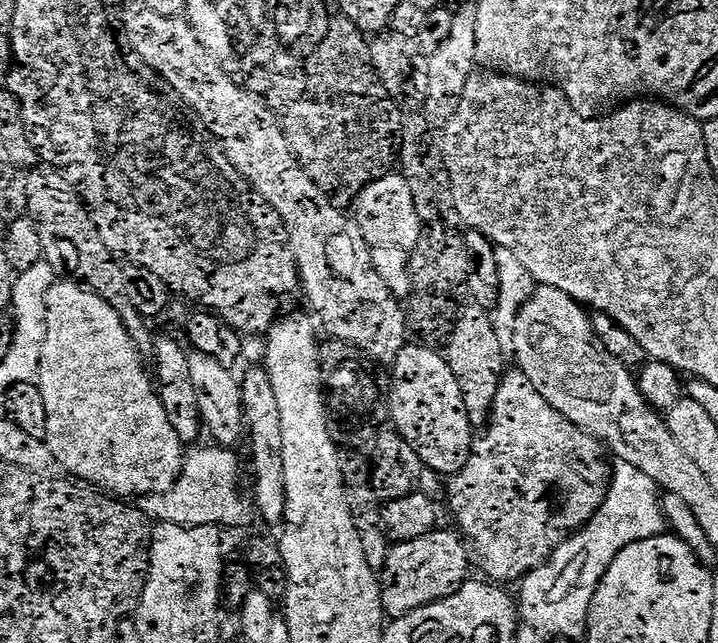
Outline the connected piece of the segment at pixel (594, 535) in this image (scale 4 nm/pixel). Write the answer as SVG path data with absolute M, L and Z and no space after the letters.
M623 462L617 465L616 473L610 476L606 502L600 508L599 514L592 519L592 532L588 532L588 540L584 540L584 544L588 544L588 568L584 568L584 572L592 572L592 568L600 568L600 564L609 568L613 558L621 550L638 542L642 536L636 526L637 520L648 524L647 535L663 536L666 532L661 489L657 488L650 478L646 478L642 470Z

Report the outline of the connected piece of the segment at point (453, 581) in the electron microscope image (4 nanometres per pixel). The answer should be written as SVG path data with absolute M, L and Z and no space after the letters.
M437 530L410 542L392 544L379 573L380 597L385 617L405 616L427 604L438 602L469 579L470 552L455 531Z

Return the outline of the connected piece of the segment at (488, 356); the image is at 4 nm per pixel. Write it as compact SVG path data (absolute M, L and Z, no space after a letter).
M470 306L459 313L455 324L442 348L442 355L448 361L450 370L454 370L454 378L458 378L458 386L462 390L462 398L466 402L468 417L473 425L480 426L487 421L496 391L500 385L500 377L506 371L504 365L504 348L502 337L495 332L487 311L480 306Z

